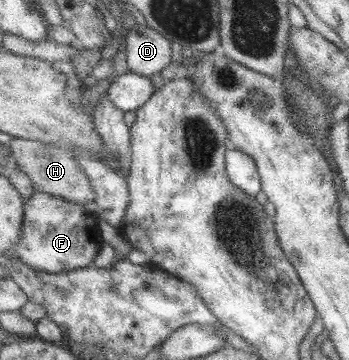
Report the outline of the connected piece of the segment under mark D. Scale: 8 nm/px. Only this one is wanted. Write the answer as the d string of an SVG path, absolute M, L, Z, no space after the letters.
M136 25L126 36L128 70L142 76L154 76L172 62L171 39L150 25Z

